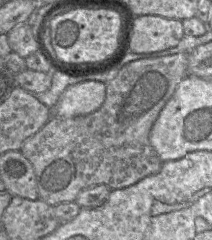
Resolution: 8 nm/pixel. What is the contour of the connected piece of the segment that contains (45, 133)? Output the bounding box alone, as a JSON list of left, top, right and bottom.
[20,52,189,207]

